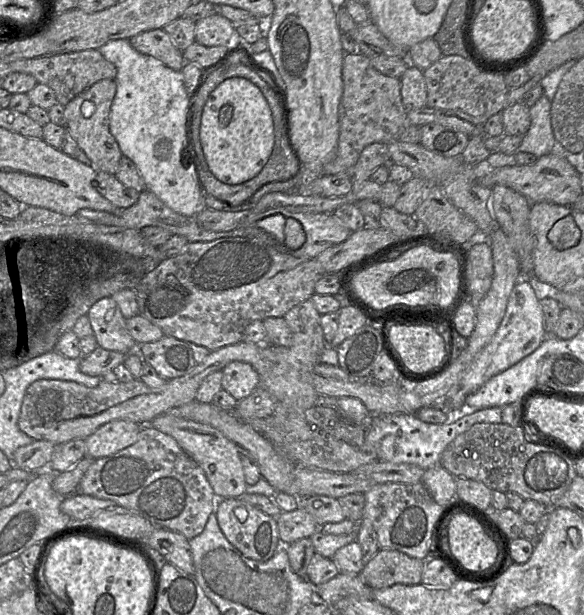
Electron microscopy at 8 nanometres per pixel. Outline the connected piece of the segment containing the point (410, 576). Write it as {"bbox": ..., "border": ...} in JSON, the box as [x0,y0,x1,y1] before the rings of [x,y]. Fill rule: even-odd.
{"bbox":[360,549,424,590],"border":[[[380,549],[364,565],[360,576],[372,590],[395,584],[417,585],[421,583],[424,561],[397,550]]]}

